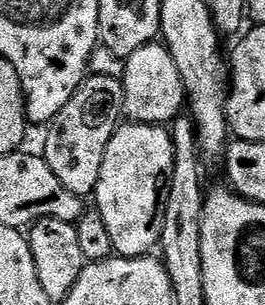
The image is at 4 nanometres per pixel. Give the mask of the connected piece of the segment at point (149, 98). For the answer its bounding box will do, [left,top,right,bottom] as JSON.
[120,43,188,127]

